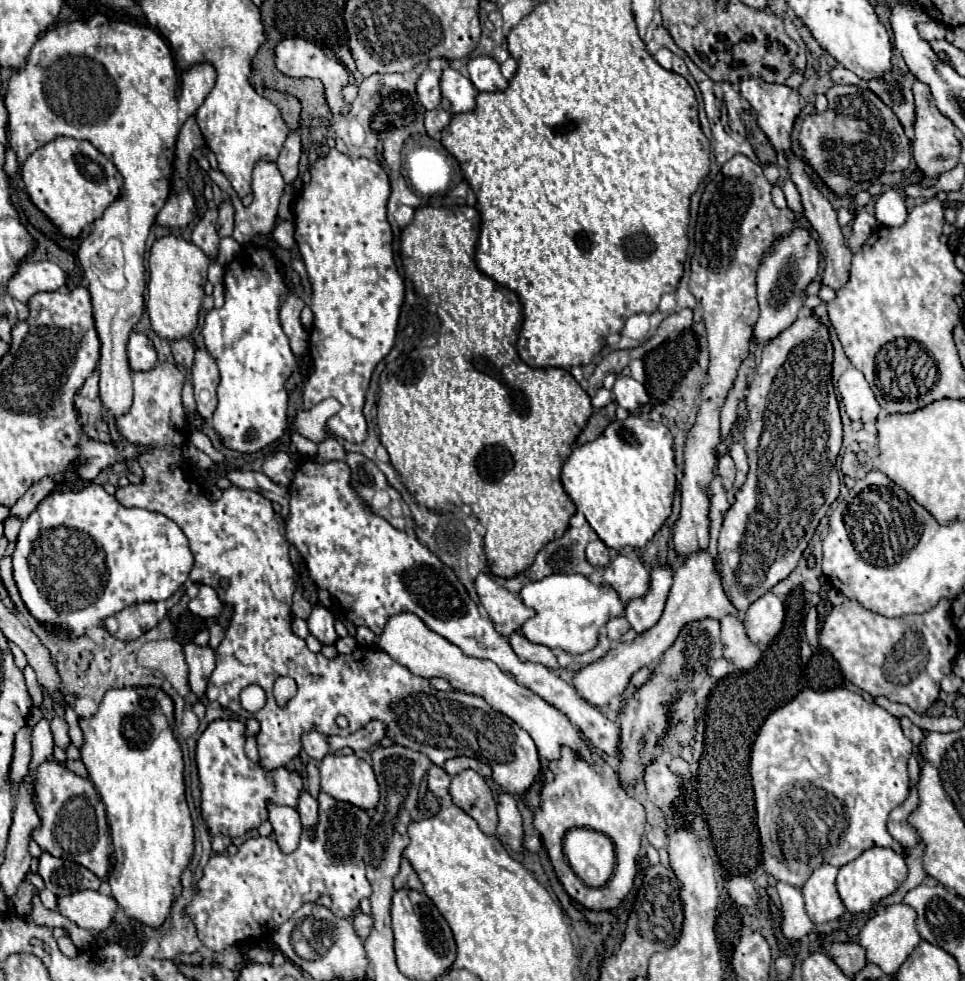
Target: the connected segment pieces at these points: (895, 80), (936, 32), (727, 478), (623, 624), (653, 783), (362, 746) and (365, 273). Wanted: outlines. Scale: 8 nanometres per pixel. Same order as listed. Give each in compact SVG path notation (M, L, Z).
M892 69L892 73L882 79L866 81L864 87L874 91L888 107L892 107L904 127L914 125L916 115L914 115L912 91L904 91L904 77L898 69Z
M924 23L918 27L920 35L926 39L926 41L934 41L934 39L944 39L946 35L946 27L940 25L940 23Z
M728 453L720 459L720 463L718 463L718 471L720 471L720 477L722 477L722 481L724 481L724 487L726 487L728 491L732 491L732 483L734 483L736 467L734 467L734 461L732 461L732 457L730 457Z
M614 617L606 623L606 629L608 629L610 639L620 639L630 629L630 623L626 621L626 617Z
M664 755L664 759L658 759L650 767L646 767L644 785L646 785L650 799L664 811L666 817L672 817L670 805L680 793L682 779L670 771L668 761L670 761L670 755Z
M370 721L364 729L348 735L348 737L328 737L328 745L332 751L350 747L354 751L368 751L372 747L376 747L384 735L386 727L380 721Z
M332 149L324 159L310 167L310 181L306 183L294 207L294 239L300 247L312 283L312 311L314 323L310 333L310 349L314 371L304 385L304 409L312 409L320 401L334 397L342 409L326 421L326 431L350 443L362 443L368 435L362 413L366 391L374 367L390 353L396 341L396 327L400 307L404 303L404 281L398 275L392 257L392 229L386 219L386 203L390 197L390 179L380 163L366 157L348 157Z

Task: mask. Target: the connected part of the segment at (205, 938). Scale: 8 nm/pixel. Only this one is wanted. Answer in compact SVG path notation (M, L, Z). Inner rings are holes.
M326 793L318 795L318 805L314 839L312 829L304 829L300 845L292 853L282 853L276 839L258 835L244 841L232 857L210 857L192 901L186 905L186 915L192 919L200 941L212 951L222 951L248 937L274 933L296 909L316 901L320 895L332 899L332 913L338 917L352 917L360 901L370 897L372 887L362 861L364 835L370 823L368 813L356 805L336 801Z

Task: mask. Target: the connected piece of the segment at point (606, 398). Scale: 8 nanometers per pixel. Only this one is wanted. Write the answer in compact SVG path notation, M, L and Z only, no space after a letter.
M600 388L596 395L591 398L591 403L594 408L602 408L612 401L612 392L606 388Z

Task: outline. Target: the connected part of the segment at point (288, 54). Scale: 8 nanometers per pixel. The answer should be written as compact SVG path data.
M294 37L294 39L284 39L276 47L276 67L288 75L288 77L316 77L324 83L326 89L326 101L332 109L332 115L346 115L350 111L350 105L342 101L342 87L348 83L348 71L342 63L326 57L326 53L314 45L312 41Z

